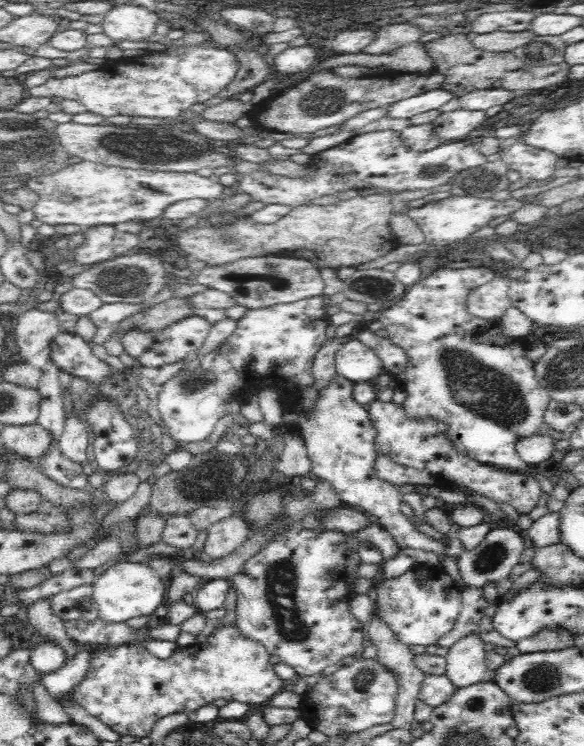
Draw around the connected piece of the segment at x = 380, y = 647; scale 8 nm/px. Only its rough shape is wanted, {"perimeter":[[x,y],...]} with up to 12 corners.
{"perimeter":[[380,617],[368,621],[375,659],[398,679],[394,729],[412,730],[426,676]]}

